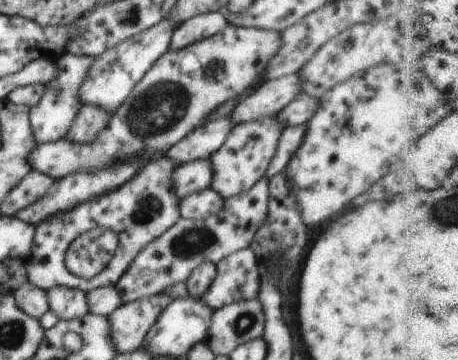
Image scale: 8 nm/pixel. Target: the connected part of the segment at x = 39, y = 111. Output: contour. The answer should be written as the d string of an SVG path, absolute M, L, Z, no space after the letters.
M66 52L56 60L58 73L57 78L45 86L45 94L37 106L29 108L30 127L36 144L54 143L64 138L73 126L82 104L79 102L77 89L81 86L84 78L89 73L90 66L94 63L94 57L74 55Z

